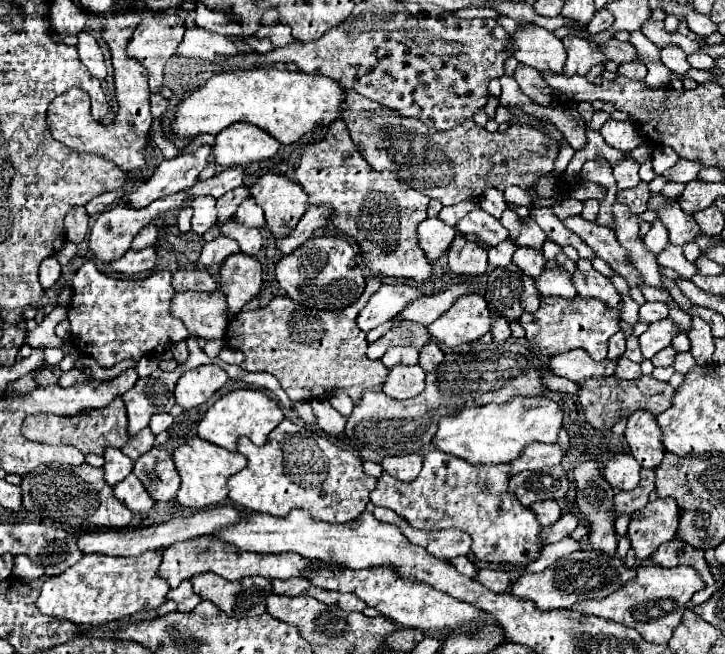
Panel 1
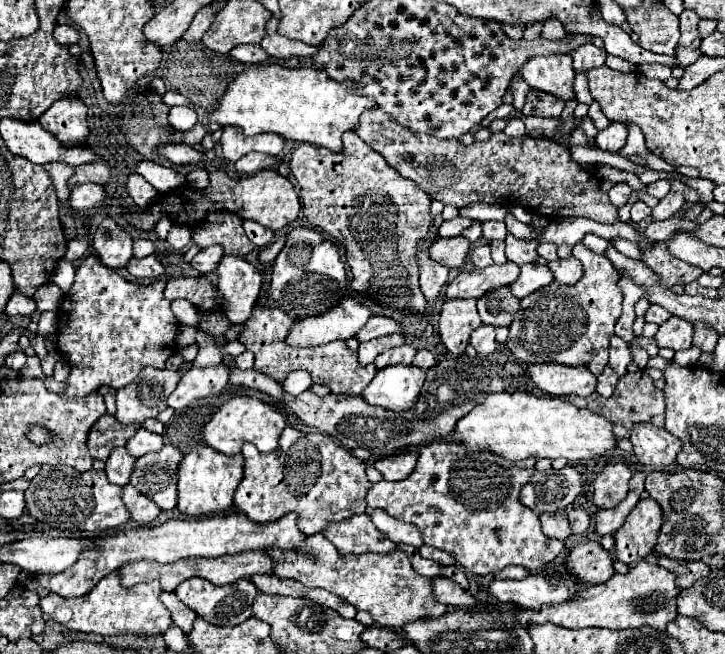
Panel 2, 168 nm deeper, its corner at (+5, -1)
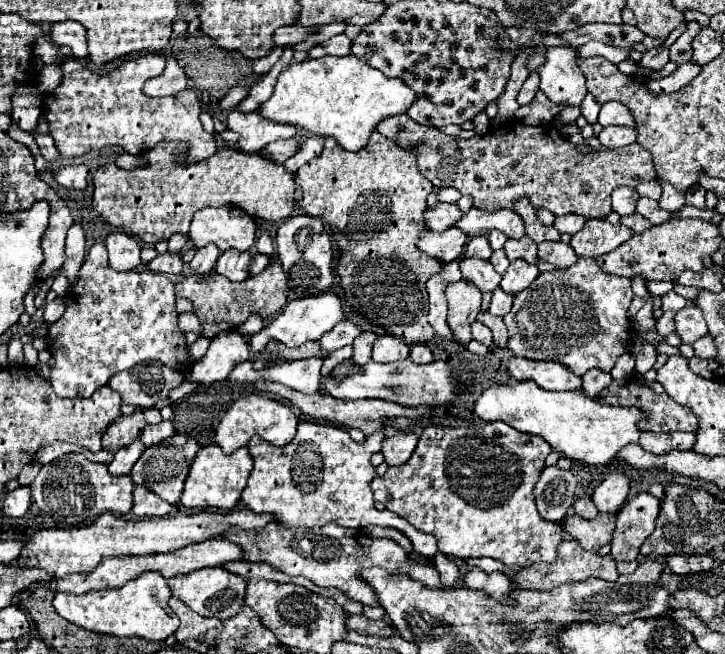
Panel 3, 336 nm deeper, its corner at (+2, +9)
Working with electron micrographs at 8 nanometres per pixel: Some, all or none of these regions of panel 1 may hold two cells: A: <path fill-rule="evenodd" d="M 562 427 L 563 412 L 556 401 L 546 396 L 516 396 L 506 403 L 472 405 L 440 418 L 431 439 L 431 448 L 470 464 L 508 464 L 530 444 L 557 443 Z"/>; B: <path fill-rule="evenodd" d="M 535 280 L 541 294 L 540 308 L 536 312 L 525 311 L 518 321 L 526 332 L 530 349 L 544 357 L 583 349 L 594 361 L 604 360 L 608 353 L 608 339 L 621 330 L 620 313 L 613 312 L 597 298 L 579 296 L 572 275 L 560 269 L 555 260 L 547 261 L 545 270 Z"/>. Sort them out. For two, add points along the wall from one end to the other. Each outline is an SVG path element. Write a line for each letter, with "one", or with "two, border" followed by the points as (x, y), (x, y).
A: one
B: two, border (579, 296), (572, 299), (561, 296), (541, 297)

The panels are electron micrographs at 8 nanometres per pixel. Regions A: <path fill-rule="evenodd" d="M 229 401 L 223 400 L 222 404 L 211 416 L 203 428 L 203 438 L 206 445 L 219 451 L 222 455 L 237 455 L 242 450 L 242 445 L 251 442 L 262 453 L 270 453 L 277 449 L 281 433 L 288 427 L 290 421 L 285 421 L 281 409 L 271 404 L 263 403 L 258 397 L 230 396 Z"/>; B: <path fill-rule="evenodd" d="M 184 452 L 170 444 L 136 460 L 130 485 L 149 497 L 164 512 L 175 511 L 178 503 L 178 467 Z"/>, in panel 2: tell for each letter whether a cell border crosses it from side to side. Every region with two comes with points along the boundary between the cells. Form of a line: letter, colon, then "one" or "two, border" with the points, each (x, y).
A: one
B: one

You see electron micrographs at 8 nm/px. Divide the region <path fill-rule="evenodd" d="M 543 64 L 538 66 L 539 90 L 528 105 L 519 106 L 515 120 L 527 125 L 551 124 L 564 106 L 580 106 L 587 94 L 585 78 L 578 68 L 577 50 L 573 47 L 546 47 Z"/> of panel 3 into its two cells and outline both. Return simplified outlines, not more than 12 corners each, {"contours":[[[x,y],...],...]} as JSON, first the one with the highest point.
{"contours":[[[546,47],[539,90],[560,106],[587,94],[573,47]],[[538,90],[514,119],[527,125],[547,125],[564,106]]]}

